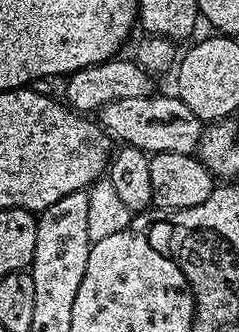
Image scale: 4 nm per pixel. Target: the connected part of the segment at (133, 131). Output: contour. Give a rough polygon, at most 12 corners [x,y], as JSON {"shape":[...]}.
{"shape":[[113,99],[99,122],[150,153],[192,155],[202,121],[181,99]]}

